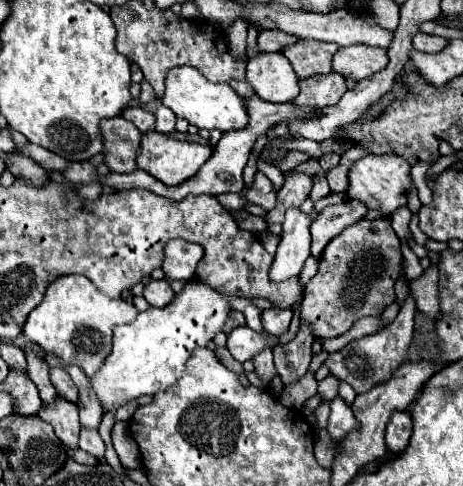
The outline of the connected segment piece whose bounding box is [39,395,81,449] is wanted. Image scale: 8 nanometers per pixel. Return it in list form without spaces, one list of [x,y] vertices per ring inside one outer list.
[[[61,395],[55,397],[55,403],[51,403],[51,407],[41,405],[39,409],[39,417],[47,423],[51,423],[51,427],[55,429],[55,435],[69,447],[77,449],[79,441],[79,413],[77,413],[77,405],[63,399]]]

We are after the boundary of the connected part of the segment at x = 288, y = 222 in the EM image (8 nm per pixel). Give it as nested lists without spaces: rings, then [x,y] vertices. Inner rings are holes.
[[[299,209],[287,211],[281,241],[277,245],[277,253],[269,269],[269,279],[273,283],[287,281],[289,277],[297,277],[301,273],[303,263],[309,257],[311,245],[309,227],[311,227],[309,215],[301,213]]]

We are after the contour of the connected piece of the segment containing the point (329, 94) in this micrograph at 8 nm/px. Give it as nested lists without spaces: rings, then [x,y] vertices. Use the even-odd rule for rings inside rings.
[[[331,71],[327,75],[315,75],[313,79],[301,79],[299,81],[299,97],[291,101],[296,106],[310,106],[322,109],[335,105],[343,93],[347,91],[347,83],[343,75]],[[319,77],[319,79],[315,79]]]

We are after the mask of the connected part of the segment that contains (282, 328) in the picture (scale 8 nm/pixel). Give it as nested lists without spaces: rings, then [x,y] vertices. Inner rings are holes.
[[[281,307],[265,309],[261,315],[263,329],[275,337],[281,337],[283,333],[287,333],[291,319],[293,319],[293,309],[281,309]]]

